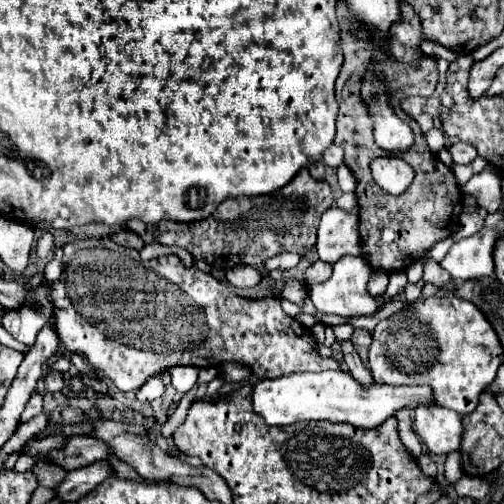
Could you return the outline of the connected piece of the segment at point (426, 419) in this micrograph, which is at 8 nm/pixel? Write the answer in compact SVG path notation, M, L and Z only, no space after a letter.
M417 409L415 413L415 433L435 455L449 455L461 449L463 423L459 413L449 413L449 409Z

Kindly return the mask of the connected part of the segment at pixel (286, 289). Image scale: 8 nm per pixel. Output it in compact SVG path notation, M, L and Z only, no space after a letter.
M287 279L283 285L283 299L303 307L305 299L307 299L307 285L299 279Z

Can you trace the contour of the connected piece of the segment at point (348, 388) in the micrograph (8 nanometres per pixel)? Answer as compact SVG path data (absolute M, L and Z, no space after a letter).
M341 369L319 373L295 373L279 379L263 379L253 387L253 407L267 425L291 425L297 421L335 421L349 423L361 429L375 429L389 417L397 417L399 411L415 411L417 407L431 407L433 391L429 385L419 387L391 387L383 383L361 385Z

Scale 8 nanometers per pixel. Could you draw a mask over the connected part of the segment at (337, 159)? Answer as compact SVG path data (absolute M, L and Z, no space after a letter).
M331 145L329 149L325 149L325 153L323 153L323 163L325 163L325 165L331 165L331 167L339 167L339 165L343 163L343 153L341 153L341 149L335 147L335 145Z

